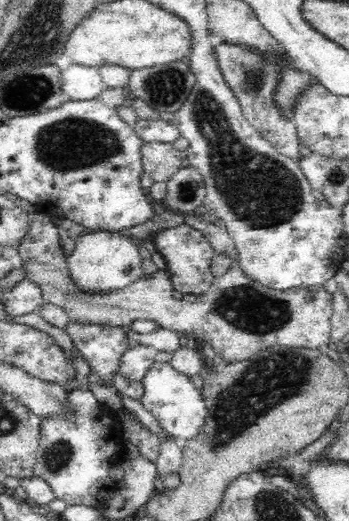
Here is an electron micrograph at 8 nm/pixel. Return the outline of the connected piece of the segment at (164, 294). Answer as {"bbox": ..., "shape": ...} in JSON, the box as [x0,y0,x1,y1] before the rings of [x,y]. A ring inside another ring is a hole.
{"bbox":[16,211,333,364],"shape":[[[36,211],[33,214],[31,220],[28,221],[27,231],[24,233],[24,237],[20,240],[20,243],[16,245],[17,251],[19,251],[19,256],[21,256],[21,266],[25,267],[25,279],[29,280],[30,283],[37,285],[38,289],[42,293],[42,301],[47,304],[53,304],[57,307],[63,309],[70,321],[81,322],[81,323],[93,323],[93,324],[111,324],[115,327],[131,326],[131,323],[135,323],[138,320],[150,320],[155,321],[162,329],[167,329],[169,331],[176,331],[177,333],[184,332],[193,332],[198,336],[198,342],[202,343],[205,341],[208,345],[214,348],[214,351],[219,354],[225,364],[237,363],[243,361],[243,359],[249,359],[252,355],[255,355],[256,351],[263,349],[263,347],[271,347],[271,345],[279,344],[285,347],[303,347],[317,349],[319,346],[324,346],[330,343],[331,339],[331,317],[333,315],[333,294],[325,291],[322,287],[319,288],[299,288],[299,289],[289,289],[289,290],[279,290],[267,287],[262,283],[253,281],[249,279],[244,274],[244,271],[240,268],[239,265],[233,265],[231,268],[227,269],[223,275],[214,276],[211,281],[211,285],[197,295],[197,300],[194,303],[187,302],[181,299],[175,299],[173,297],[174,287],[172,286],[169,274],[165,269],[158,269],[153,275],[147,275],[143,278],[135,279],[131,281],[129,285],[125,287],[119,287],[119,289],[109,289],[109,291],[83,291],[82,287],[78,286],[76,281],[73,281],[73,278],[70,274],[70,267],[68,266],[68,259],[63,253],[63,247],[61,247],[61,237],[59,237],[59,231],[57,230],[57,225],[54,223],[55,217],[52,217],[50,214],[41,214],[39,211]]]}

